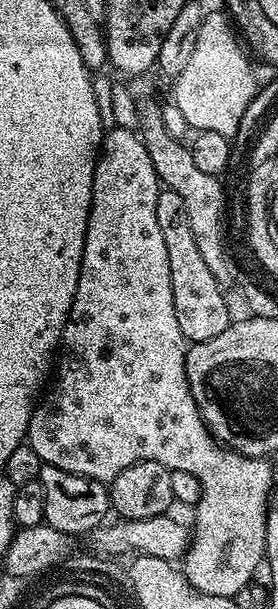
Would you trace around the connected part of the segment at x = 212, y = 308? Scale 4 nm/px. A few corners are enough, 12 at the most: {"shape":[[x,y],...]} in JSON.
{"shape":[[161,190],[158,225],[174,313],[189,344],[228,327],[179,193]]}

